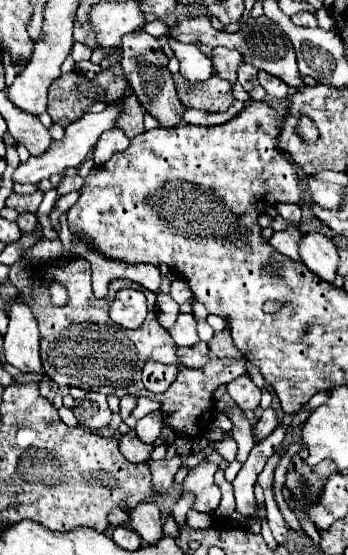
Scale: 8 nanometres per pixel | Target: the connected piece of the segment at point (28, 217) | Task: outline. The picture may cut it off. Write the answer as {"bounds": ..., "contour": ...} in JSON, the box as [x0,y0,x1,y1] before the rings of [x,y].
{"bounds":[17,213,37,235],"contour":[[[23,213],[23,215],[19,215],[17,225],[19,225],[19,229],[21,229],[23,235],[25,235],[25,233],[29,233],[29,231],[33,231],[33,229],[37,227],[37,217],[31,215],[31,213]]]}

